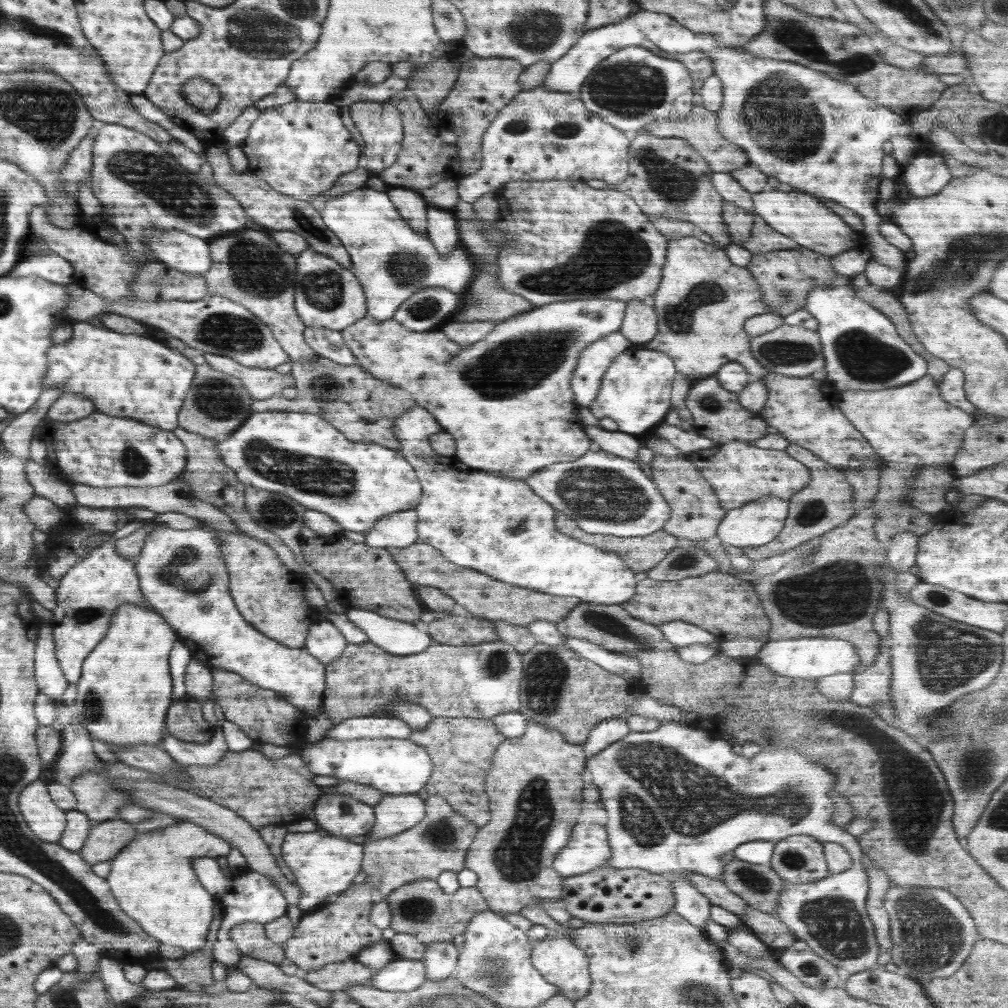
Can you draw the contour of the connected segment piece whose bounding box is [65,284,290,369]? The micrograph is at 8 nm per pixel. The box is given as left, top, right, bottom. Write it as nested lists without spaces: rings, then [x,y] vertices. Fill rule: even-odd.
[[[68,284],[68,303],[65,305],[68,318],[74,322],[88,321],[100,313],[112,312],[120,316],[159,327],[174,338],[179,338],[190,348],[203,354],[212,353],[233,358],[248,368],[267,368],[287,363],[290,358],[280,343],[273,337],[272,331],[245,306],[220,296],[206,296],[194,302],[180,300],[160,300],[160,302],[144,301],[136,298],[108,301],[100,299],[92,291]]]

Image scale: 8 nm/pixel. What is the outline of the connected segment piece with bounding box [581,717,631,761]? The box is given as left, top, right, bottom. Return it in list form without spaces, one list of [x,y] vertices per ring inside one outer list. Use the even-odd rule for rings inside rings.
[[[614,717],[599,722],[588,735],[586,742],[583,742],[583,748],[586,761],[592,756],[603,751],[606,746],[613,742],[619,741],[627,734],[630,734],[630,727],[626,719]]]

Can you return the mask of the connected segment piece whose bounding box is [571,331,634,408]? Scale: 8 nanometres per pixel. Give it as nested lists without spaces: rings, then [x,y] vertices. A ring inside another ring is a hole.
[[[618,331],[590,343],[580,353],[571,378],[571,391],[578,404],[589,408],[589,404],[597,397],[603,374],[609,364],[612,364],[618,353],[633,345]]]

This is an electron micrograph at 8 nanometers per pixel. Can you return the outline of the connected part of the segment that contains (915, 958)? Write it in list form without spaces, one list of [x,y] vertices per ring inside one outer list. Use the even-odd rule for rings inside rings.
[[[893,884],[883,898],[883,907],[889,917],[891,928],[892,948],[889,950],[890,962],[894,963],[908,977],[912,977],[923,985],[928,984],[933,978],[948,978],[964,964],[966,956],[970,954],[972,946],[982,940],[976,932],[974,920],[966,914],[964,906],[946,890],[928,888],[926,886],[899,886]]]

